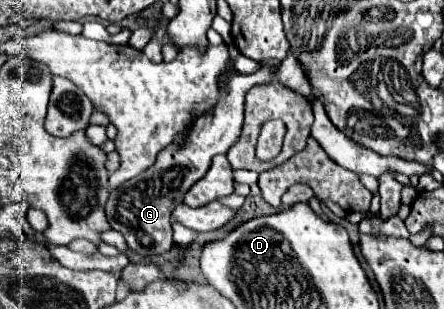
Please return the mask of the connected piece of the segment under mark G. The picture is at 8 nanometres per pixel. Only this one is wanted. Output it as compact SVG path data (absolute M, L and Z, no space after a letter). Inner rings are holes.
M227 44L227 48L229 48L229 64L221 70L221 74L217 78L219 98L217 98L217 104L213 106L213 112L205 112L197 118L189 138L185 140L185 146L171 146L169 144L159 154L159 158L153 166L149 166L137 178L131 178L121 188L111 192L111 198L105 206L109 224L113 230L123 232L129 250L133 250L135 254L155 256L155 254L167 252L173 246L171 212L173 212L175 200L183 202L185 192L207 174L207 170L211 166L211 158L215 154L227 154L227 150L241 136L243 98L245 98L249 86L269 84L267 70L251 74L251 76L237 72L233 66L233 44Z

